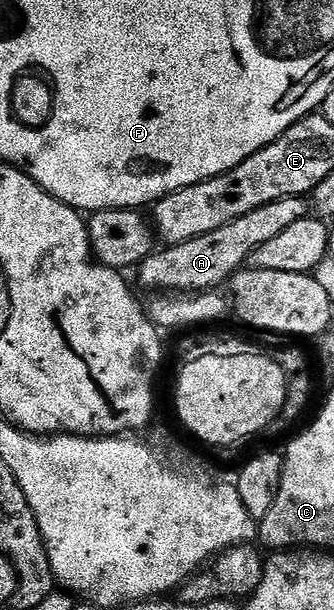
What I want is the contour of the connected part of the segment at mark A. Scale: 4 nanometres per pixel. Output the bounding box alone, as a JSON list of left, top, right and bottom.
[136,197,307,295]

